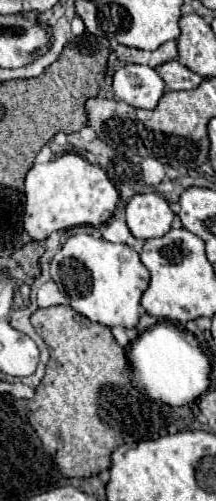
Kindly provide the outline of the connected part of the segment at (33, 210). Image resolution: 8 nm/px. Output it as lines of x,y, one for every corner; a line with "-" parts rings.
63,154
49,164
35,164
25,178
25,216
23,226
33,240
45,240
49,234
73,226
105,224
119,202
119,192
107,178
107,172
81,158
79,154

